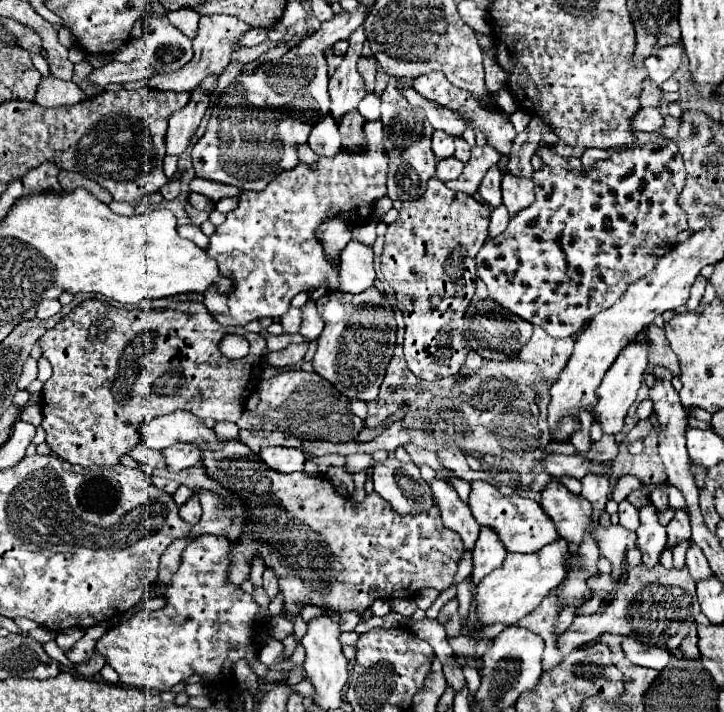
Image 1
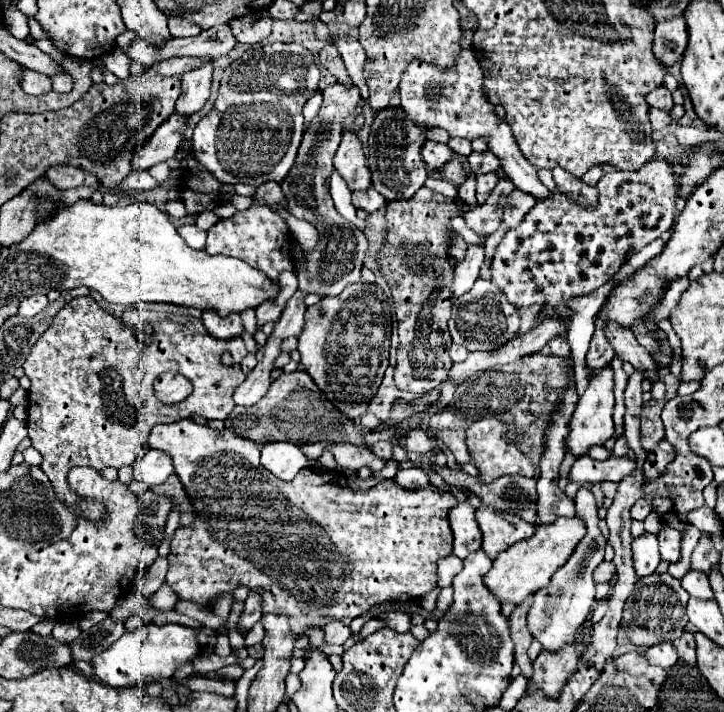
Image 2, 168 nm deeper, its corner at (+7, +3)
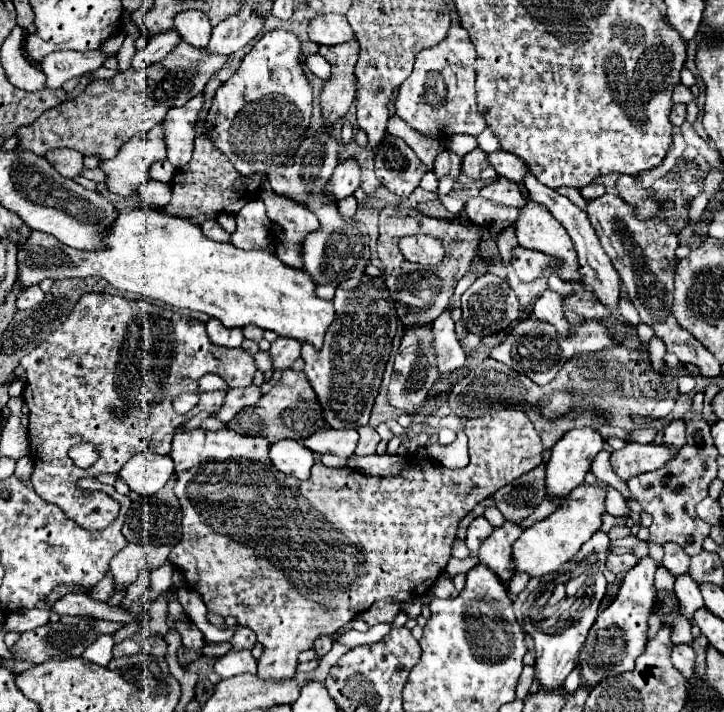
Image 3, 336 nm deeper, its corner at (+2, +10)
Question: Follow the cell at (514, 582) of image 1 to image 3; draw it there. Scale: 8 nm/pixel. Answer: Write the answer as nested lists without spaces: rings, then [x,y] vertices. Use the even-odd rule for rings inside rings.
[[[582,484],[574,488],[566,500],[560,502],[556,512],[546,520],[536,522],[532,528],[524,530],[522,536],[514,542],[514,566],[516,572],[528,572],[530,576],[544,576],[558,570],[566,560],[590,540],[594,532],[602,526],[602,514],[606,512],[606,488],[598,484]]]

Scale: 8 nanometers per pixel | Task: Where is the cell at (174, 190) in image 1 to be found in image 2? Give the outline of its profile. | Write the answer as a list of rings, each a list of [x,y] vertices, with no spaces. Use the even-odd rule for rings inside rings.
[[[133,171],[123,183],[119,189],[125,191],[125,189],[139,189],[139,191],[147,191],[147,189],[155,189],[157,187],[157,181],[147,173],[147,171]]]

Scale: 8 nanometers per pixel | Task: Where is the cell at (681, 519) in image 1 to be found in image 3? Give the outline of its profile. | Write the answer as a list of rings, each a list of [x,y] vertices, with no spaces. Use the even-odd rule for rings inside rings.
[[[678,544],[664,546],[664,566],[666,566],[666,570],[670,570],[670,574],[674,578],[686,574],[688,564],[690,564],[690,556],[686,556],[686,552]]]

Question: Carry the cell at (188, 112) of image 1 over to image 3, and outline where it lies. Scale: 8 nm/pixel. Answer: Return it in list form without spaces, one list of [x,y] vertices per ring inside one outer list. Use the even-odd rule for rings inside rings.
[[[154,126],[150,132],[146,134],[138,134],[134,138],[130,138],[120,150],[118,156],[114,156],[114,160],[100,160],[98,168],[106,174],[106,186],[110,192],[128,198],[132,196],[140,186],[144,186],[148,182],[148,174],[150,174],[150,166],[158,160],[166,158],[166,144],[164,144],[164,130],[162,126]]]

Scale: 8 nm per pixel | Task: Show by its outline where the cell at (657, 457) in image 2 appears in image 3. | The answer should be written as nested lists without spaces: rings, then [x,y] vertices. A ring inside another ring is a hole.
[[[672,420],[664,428],[664,444],[672,450],[680,450],[686,444],[686,424],[684,424],[684,420]]]

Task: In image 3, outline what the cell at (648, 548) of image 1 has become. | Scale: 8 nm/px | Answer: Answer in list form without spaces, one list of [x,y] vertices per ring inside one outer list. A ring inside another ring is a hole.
[[[642,558],[624,576],[614,602],[598,614],[594,626],[588,632],[586,644],[580,648],[580,654],[576,660],[586,688],[594,688],[594,684],[600,684],[600,680],[604,678],[618,676],[622,672],[632,670],[636,658],[644,652],[644,646],[648,642],[648,636],[646,636],[648,618],[656,606],[654,572],[656,572],[656,562],[652,558]]]

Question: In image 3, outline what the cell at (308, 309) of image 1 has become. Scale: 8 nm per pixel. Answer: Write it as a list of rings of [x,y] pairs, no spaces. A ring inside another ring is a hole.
[[[276,338],[268,350],[272,358],[272,372],[290,368],[294,360],[300,358],[300,344],[290,338]]]

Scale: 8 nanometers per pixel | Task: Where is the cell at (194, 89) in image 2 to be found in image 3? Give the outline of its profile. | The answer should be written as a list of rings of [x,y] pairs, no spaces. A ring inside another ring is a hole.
[[[196,96],[180,108],[170,108],[170,112],[166,114],[166,120],[162,122],[168,160],[176,168],[188,164],[192,158],[194,136],[196,136],[194,126],[202,110],[202,104],[204,104],[202,96]]]

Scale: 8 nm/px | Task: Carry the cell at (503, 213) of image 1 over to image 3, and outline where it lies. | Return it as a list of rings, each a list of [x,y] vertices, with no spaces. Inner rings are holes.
[[[444,310],[444,314],[432,324],[432,348],[436,352],[438,372],[454,372],[464,366],[466,354],[456,340],[454,322],[448,310]]]

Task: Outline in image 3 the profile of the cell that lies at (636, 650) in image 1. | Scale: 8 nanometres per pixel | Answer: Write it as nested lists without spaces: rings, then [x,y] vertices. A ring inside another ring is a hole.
[[[688,644],[674,646],[672,664],[676,666],[676,670],[682,672],[682,676],[690,678],[694,674],[694,662],[696,662],[696,654],[694,654],[694,650]]]

